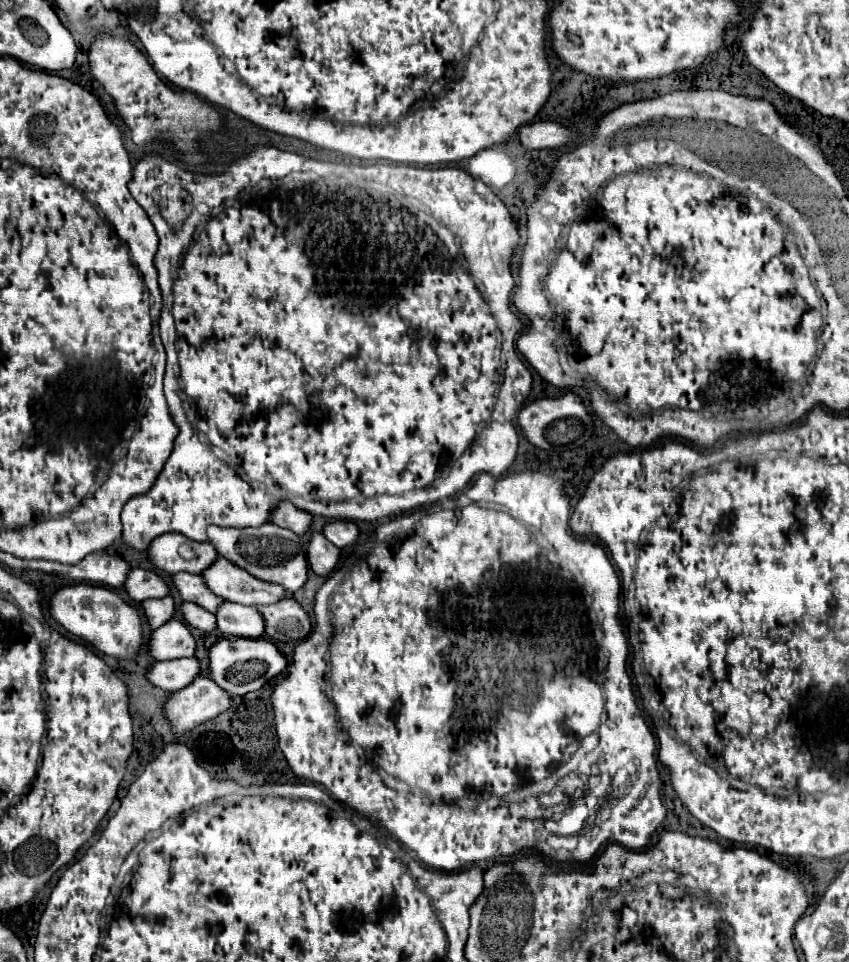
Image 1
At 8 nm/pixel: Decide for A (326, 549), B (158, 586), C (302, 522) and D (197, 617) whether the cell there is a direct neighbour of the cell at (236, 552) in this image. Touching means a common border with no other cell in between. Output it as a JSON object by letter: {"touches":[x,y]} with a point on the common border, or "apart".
{"A":{"touches":[306,557]},"B":"apart","C":{"touches":[284,527]},"D":"apart"}

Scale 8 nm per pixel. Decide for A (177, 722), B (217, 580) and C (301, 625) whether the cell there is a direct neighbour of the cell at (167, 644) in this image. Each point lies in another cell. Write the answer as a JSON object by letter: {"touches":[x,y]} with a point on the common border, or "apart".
{"A":"apart","B":"apart","C":"apart"}

